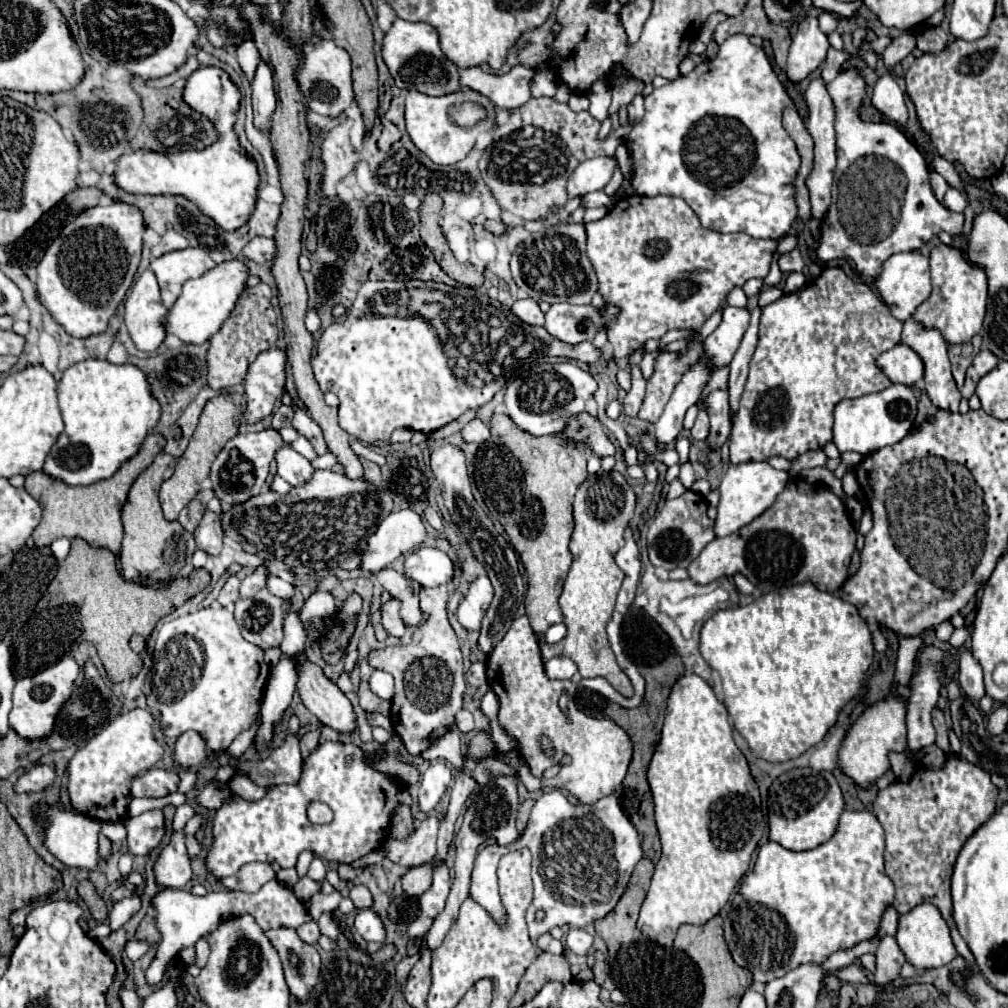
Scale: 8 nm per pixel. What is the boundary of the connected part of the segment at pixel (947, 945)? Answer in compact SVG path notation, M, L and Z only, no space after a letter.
M923 902L921 906L915 906L909 914L903 914L899 918L899 930L897 930L895 940L901 948L901 952L905 954L905 960L919 970L941 968L957 956L957 950L955 950L953 940L949 936L947 922L941 918L939 910L929 902Z

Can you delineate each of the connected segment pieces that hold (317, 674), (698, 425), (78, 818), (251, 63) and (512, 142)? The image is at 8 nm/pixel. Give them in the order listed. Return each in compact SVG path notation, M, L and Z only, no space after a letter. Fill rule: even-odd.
M297 652L297 654L291 654L291 656L283 654L283 658L289 658L295 664L295 668L297 668L297 686L295 688L297 688L299 698L305 704L305 708L311 714L315 714L321 720L321 724L325 724L325 726L329 726L329 728L333 728L333 730L337 730L341 734L353 732L357 728L353 706L345 698L345 694L323 674L323 670L317 664L309 662L309 658L305 656L305 652Z
M701 406L697 420L695 420L695 426L691 428L691 438L693 440L705 440L707 434L709 434L709 416L707 416L707 408Z
M43 806L39 812L51 820L51 826L45 830L45 846L49 846L51 854L55 854L63 864L75 866L75 868L87 868L93 870L97 866L99 858L99 848L97 848L97 838L101 832L101 822L93 820L85 814L73 814L63 810L63 806Z
M245 40L239 48L237 48L237 60L239 60L239 66L245 74L245 78L249 82L253 82L253 76L255 76L255 70L259 66L259 58L257 58L257 48L251 40Z
M531 98L525 106L519 106L509 114L509 120L495 128L493 144L483 152L479 170L485 186L491 190L501 210L521 220L541 220L549 216L551 206L563 206L567 202L565 182L573 172L573 166L587 158L612 157L615 148L625 142L632 124L620 125L603 140L599 139L601 122L589 112L573 112L567 104L559 104L553 98ZM527 178L545 178L541 184L527 182Z

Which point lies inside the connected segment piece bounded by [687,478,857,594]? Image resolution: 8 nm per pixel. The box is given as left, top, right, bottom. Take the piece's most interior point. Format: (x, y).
(793, 541)

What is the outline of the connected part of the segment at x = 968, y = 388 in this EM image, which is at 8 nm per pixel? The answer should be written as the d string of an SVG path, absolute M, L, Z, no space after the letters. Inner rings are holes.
M981 350L981 352L975 356L973 364L971 364L969 370L967 370L965 386L961 388L963 398L969 398L969 396L975 392L975 386L977 386L977 382L981 380L981 376L985 376L987 372L991 372L991 370L997 366L997 362L999 362L997 356L995 356L995 354L989 354L989 350Z

